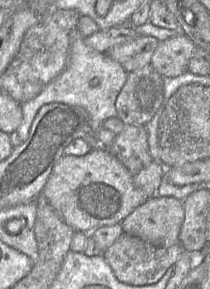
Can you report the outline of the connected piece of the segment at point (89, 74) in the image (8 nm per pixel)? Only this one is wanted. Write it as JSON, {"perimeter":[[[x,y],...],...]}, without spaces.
{"perimeter":[[[77,29],[73,31],[70,55],[66,68],[33,99],[22,104],[23,120],[16,129],[19,138],[24,142],[31,124],[40,108],[50,103],[63,103],[86,109],[91,117],[91,132],[96,132],[103,122],[110,117],[118,117],[115,101],[127,80],[128,72],[106,53],[98,52],[84,43],[84,37]]]}

